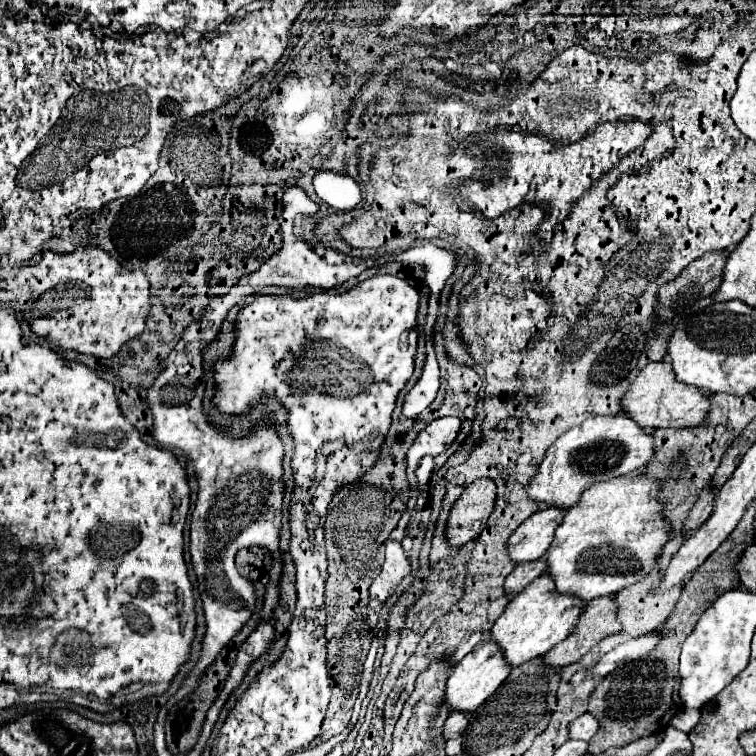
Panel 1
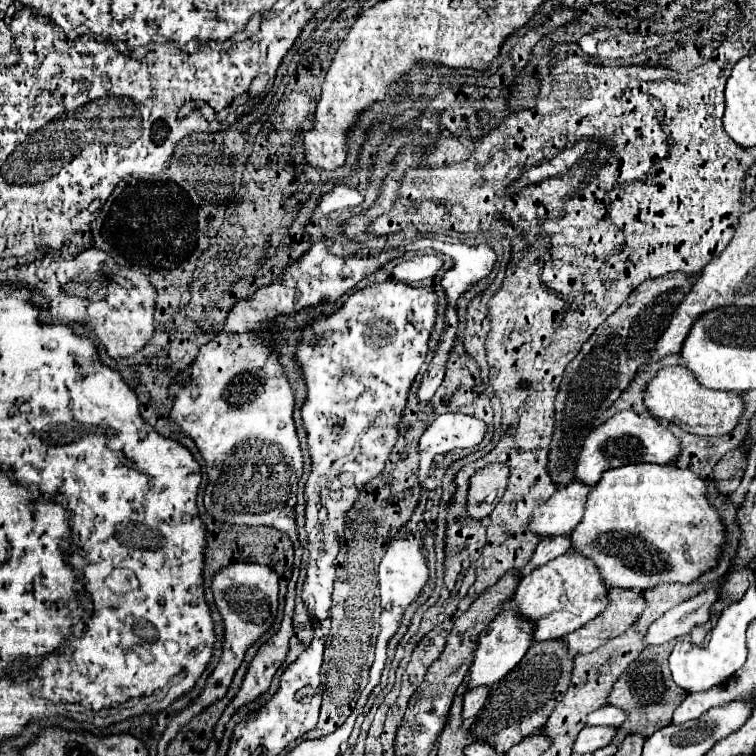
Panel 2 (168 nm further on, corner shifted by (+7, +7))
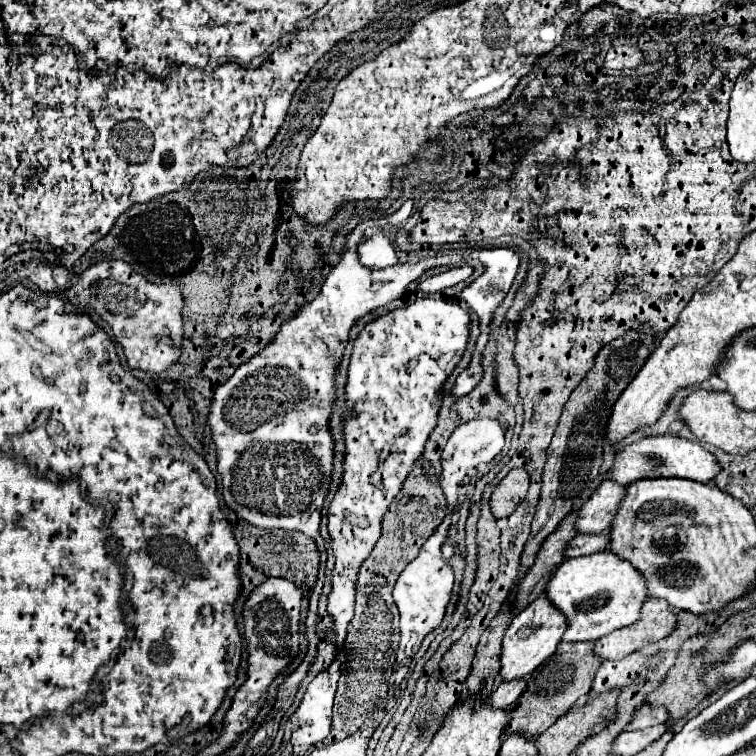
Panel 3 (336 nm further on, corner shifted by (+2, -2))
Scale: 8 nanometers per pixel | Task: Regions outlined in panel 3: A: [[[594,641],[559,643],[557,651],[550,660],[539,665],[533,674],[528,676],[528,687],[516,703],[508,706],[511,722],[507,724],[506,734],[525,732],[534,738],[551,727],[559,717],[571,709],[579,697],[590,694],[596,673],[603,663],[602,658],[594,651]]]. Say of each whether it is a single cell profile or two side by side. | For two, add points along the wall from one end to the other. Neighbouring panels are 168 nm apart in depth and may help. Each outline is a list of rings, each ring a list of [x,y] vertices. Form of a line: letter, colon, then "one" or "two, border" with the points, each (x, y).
A: one

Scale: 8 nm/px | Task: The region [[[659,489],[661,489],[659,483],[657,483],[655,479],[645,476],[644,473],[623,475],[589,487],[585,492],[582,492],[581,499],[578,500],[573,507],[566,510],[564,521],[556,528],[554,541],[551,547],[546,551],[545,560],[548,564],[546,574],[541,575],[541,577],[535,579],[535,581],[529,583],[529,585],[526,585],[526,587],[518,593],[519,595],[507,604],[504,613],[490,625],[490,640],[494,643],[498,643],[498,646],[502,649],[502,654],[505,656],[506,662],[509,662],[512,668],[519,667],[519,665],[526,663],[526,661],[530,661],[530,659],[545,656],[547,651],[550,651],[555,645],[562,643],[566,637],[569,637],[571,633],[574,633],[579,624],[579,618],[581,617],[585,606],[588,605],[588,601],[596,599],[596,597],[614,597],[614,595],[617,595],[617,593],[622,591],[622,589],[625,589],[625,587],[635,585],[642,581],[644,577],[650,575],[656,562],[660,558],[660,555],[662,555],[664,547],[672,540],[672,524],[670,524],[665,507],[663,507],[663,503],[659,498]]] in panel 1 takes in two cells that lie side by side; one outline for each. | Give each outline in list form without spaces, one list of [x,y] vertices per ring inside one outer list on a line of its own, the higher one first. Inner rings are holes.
[[[640,473],[609,479],[582,492],[581,499],[566,510],[564,521],[556,528],[554,541],[546,551],[546,574],[553,578],[559,593],[575,595],[586,602],[596,597],[614,597],[650,575],[664,547],[672,540],[672,524],[659,498],[659,489],[655,479]]]
[[[543,574],[526,585],[512,601],[507,604],[504,613],[490,625],[490,640],[498,643],[512,668],[545,656],[547,651],[562,643],[566,637],[575,632],[588,602],[575,595],[561,594],[550,575]]]

